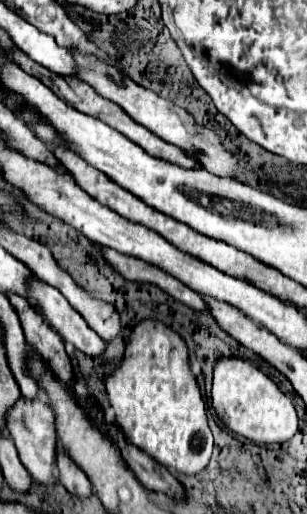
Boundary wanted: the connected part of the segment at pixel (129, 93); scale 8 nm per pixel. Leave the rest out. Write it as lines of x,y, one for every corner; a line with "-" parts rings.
74,53
74,59
76,59
76,63
82,67
82,75
80,75
80,77
82,77
86,83
90,83
98,95
102,95
102,97
106,97
106,99
118,103
136,123
144,125
146,129
150,129
150,131
152,131
154,135
158,135
160,139
166,139
166,143
174,143
176,147
182,147
184,151
194,153
194,155
202,161
202,165
204,165
206,171
210,171
210,173
214,173
214,175
218,175
218,177
228,177
228,179
238,179
238,177
240,177
240,161
236,159
236,155
230,153
230,151
222,145
220,137
218,137
212,129
208,129
208,127
196,123
196,119
194,119
186,109
174,105
174,103
168,101
168,99
162,99
162,97
156,95
154,91
146,91
144,87
138,87
138,85
132,83
132,81
126,83
124,89
118,87
118,85
114,83
114,79
108,77
108,75
114,75
114,73
116,73
114,67
108,67
106,63
98,61
98,59
92,59
92,57
88,59
88,57
76,55
76,53

